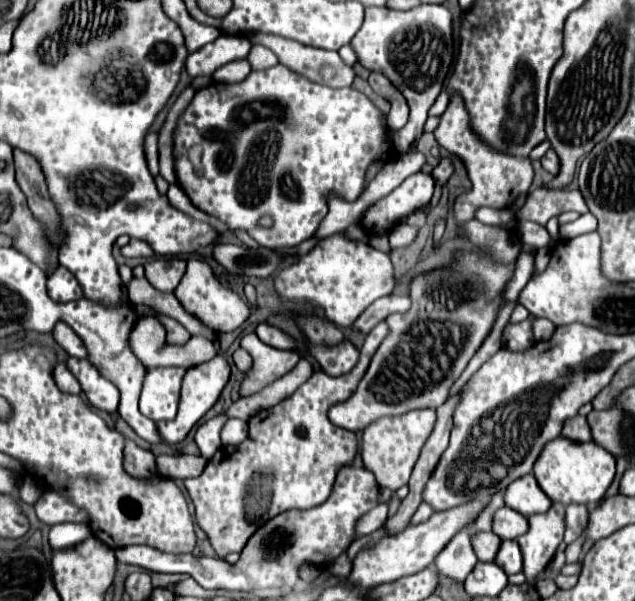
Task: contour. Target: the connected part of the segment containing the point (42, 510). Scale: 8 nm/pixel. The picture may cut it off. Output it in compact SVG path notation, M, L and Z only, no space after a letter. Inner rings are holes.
M52 493L52 495L42 495L36 505L36 515L42 523L46 525L58 525L60 523L75 522L75 523L89 523L88 514L85 511L76 509L72 503L68 503L64 497Z

